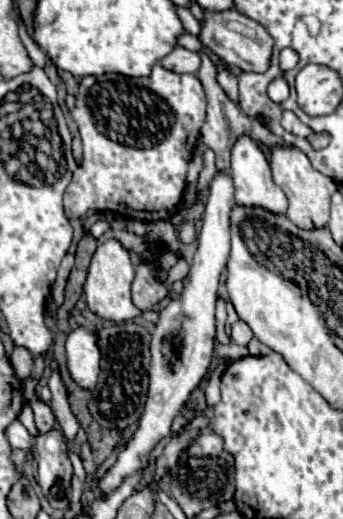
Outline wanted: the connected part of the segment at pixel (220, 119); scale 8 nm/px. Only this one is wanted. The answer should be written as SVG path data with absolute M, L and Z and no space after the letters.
M200 51L198 55L202 57L202 65L200 65L196 77L200 79L200 83L202 83L204 91L206 91L206 99L208 99L208 117L206 117L206 123L204 123L200 135L202 135L204 145L210 147L210 149L216 153L216 171L230 171L230 149L232 149L232 145L234 145L234 139L240 137L242 133L254 137L254 139L260 141L260 143L266 143L268 147L274 147L274 145L278 145L278 143L284 143L284 141L278 139L274 133L270 133L266 127L262 127L262 125L256 123L254 119L246 117L246 115L242 113L242 109L238 109L238 105L228 99L228 95L224 93L224 89L222 89L222 87L218 85L218 81L216 81L216 67L214 67L214 63L210 61L210 57L208 57L206 53L202 53L202 51Z

